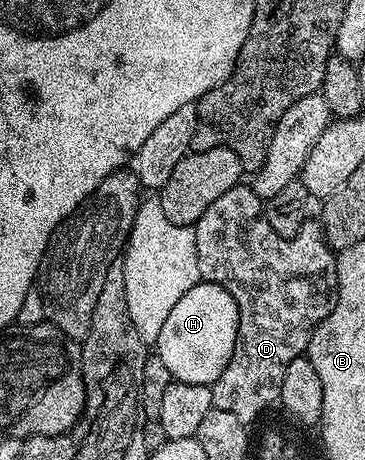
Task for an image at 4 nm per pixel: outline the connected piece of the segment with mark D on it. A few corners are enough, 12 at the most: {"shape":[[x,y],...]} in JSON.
{"shape":[[233,186],[192,229],[201,281],[238,305],[209,385],[244,423],[338,299],[321,221],[272,232]]}

